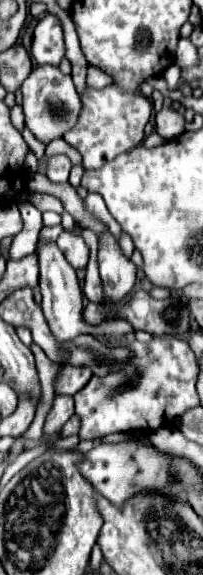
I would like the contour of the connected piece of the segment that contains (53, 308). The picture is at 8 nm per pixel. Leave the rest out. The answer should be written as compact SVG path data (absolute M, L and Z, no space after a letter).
M39 240L37 242L37 254L39 254L39 268L41 268L39 288L41 288L41 294L43 294L41 308L43 308L43 314L47 318L47 324L51 328L53 336L59 342L73 340L81 334L89 334L95 337L101 334L119 336L127 334L133 329L131 324L125 320L103 322L97 326L85 324L83 316L81 316L81 312L83 312L83 294L81 294L81 286L79 286L75 268L65 260L63 252L59 252L59 246L55 242L41 242Z

